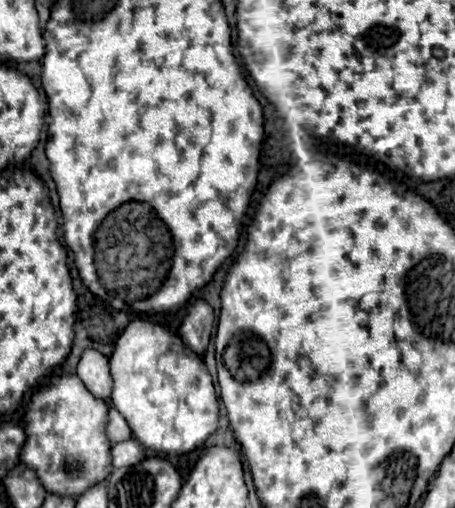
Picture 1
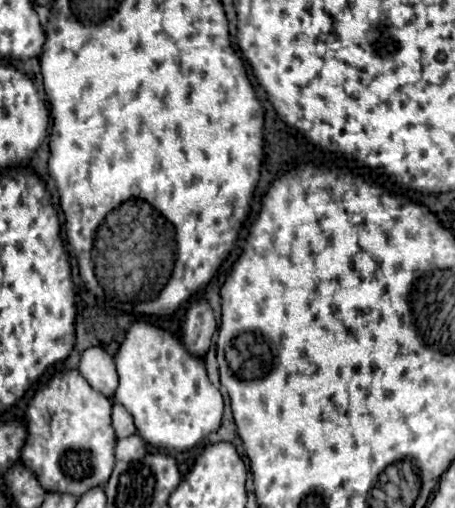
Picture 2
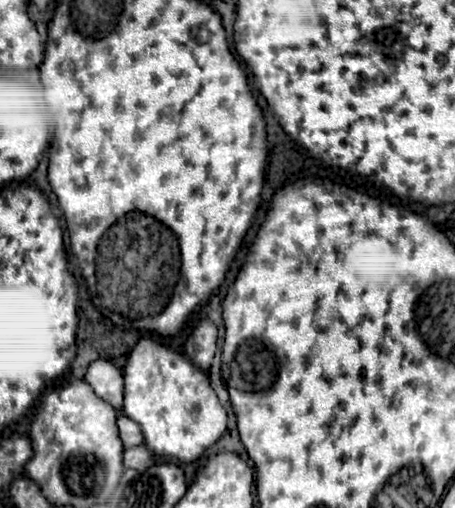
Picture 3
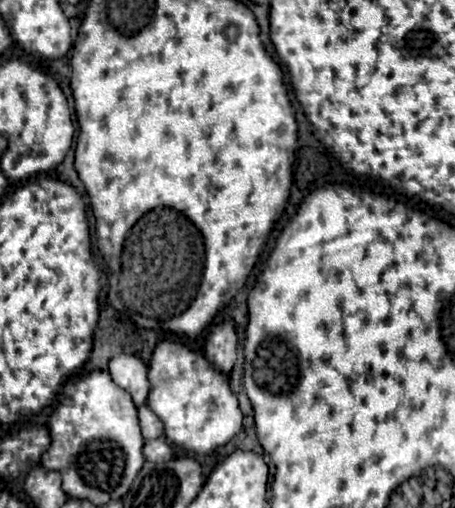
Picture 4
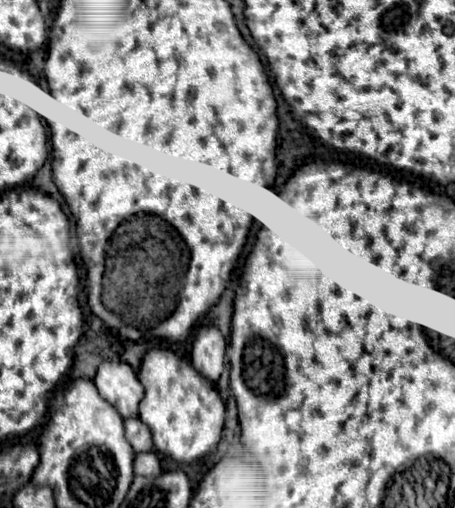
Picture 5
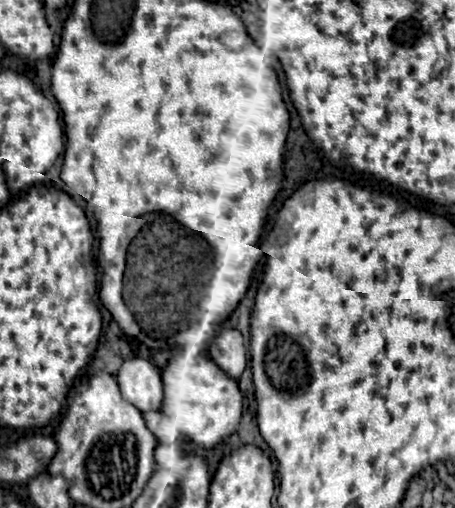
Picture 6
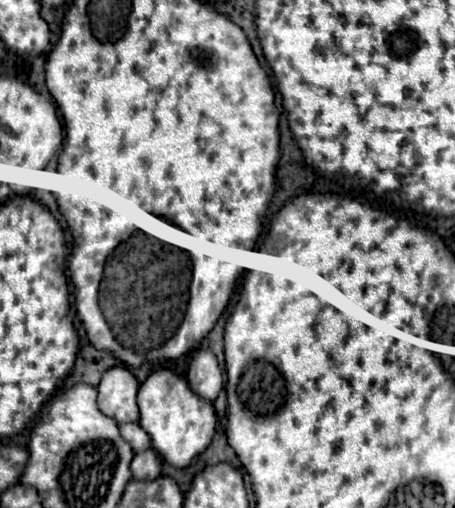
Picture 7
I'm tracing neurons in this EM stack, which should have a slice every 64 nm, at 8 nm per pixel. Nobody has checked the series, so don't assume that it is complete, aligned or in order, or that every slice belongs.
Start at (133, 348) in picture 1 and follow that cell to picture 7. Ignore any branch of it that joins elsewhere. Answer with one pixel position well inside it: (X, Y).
(181, 424)

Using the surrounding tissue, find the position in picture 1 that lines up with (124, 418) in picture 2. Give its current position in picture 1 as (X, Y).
(125, 424)

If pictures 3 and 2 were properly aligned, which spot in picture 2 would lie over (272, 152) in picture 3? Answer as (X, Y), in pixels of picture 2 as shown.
(273, 145)

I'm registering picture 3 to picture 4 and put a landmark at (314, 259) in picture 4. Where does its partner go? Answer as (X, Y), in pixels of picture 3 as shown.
(292, 262)

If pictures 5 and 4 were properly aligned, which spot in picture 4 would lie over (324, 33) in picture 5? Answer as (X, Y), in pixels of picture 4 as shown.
(353, 53)

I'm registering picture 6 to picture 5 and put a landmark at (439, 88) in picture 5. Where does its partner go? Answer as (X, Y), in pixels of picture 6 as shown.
(446, 102)

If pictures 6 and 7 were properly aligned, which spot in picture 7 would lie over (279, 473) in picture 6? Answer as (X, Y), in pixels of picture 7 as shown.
(252, 486)

